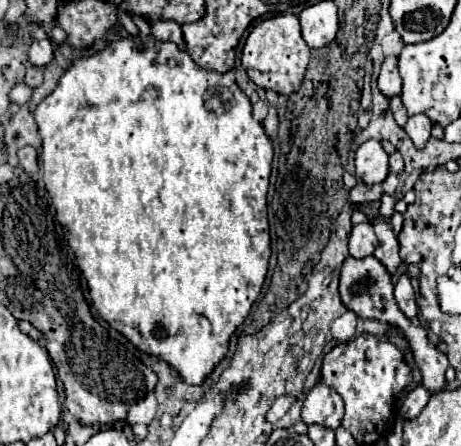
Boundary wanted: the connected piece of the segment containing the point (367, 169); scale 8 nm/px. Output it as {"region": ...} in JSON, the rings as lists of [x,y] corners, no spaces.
{"region":[[[374,139],[362,143],[356,151],[356,177],[366,183],[382,183],[388,175],[388,153]]]}

